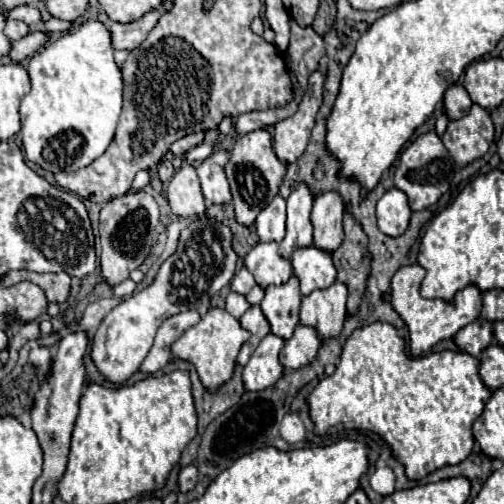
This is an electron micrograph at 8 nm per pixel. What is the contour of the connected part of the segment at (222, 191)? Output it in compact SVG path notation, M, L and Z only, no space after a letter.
M215 149L203 163L197 165L197 175L201 179L203 197L211 203L229 203L231 191L225 177L225 163L229 159L227 149Z

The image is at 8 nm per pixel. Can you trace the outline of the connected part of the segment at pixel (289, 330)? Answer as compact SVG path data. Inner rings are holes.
M291 277L281 287L267 287L265 297L261 301L261 311L271 325L271 333L287 341L299 323L299 305L301 293L299 281L295 277Z

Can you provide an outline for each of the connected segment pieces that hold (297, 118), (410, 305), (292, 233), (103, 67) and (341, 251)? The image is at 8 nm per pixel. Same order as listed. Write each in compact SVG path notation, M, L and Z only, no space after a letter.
M319 71L311 73L307 91L303 95L303 101L297 113L275 125L273 149L283 163L295 163L295 159L303 155L311 137L315 115L323 101L323 83L325 83L325 77Z
M409 265L409 267L401 267L393 275L393 281L391 281L391 287L393 287L391 305L393 305L393 309L401 315L401 319L409 327L409 339L411 339L409 341L409 349L411 349L413 357L419 357L419 355L427 353L439 341L453 337L459 329L463 329L465 325L473 323L479 317L481 307L483 307L483 293L473 283L469 283L465 289L457 291L451 301L421 297L419 289L421 289L423 275L425 275L423 267Z
M299 185L287 199L287 233L279 243L279 253L291 257L299 247L309 247L313 243L313 227L309 221L313 205L313 195L307 185Z
M93 19L81 23L77 29L63 33L53 43L47 43L29 61L27 73L31 77L31 91L21 101L21 143L27 159L51 173L77 171L101 157L113 141L117 119L121 114L123 79L113 61L111 33Z
M349 211L345 213L343 225L345 225L345 239L343 245L333 253L333 263L337 269L337 281L347 285L349 289L347 313L357 315L367 287L367 277L371 271L371 257L367 251L367 235Z

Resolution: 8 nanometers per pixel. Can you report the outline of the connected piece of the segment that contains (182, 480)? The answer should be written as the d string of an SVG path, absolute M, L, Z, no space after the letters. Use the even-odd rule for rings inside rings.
M195 465L183 467L181 473L179 473L179 489L181 489L181 493L191 491L195 487L195 483L197 483L197 469L195 469Z

